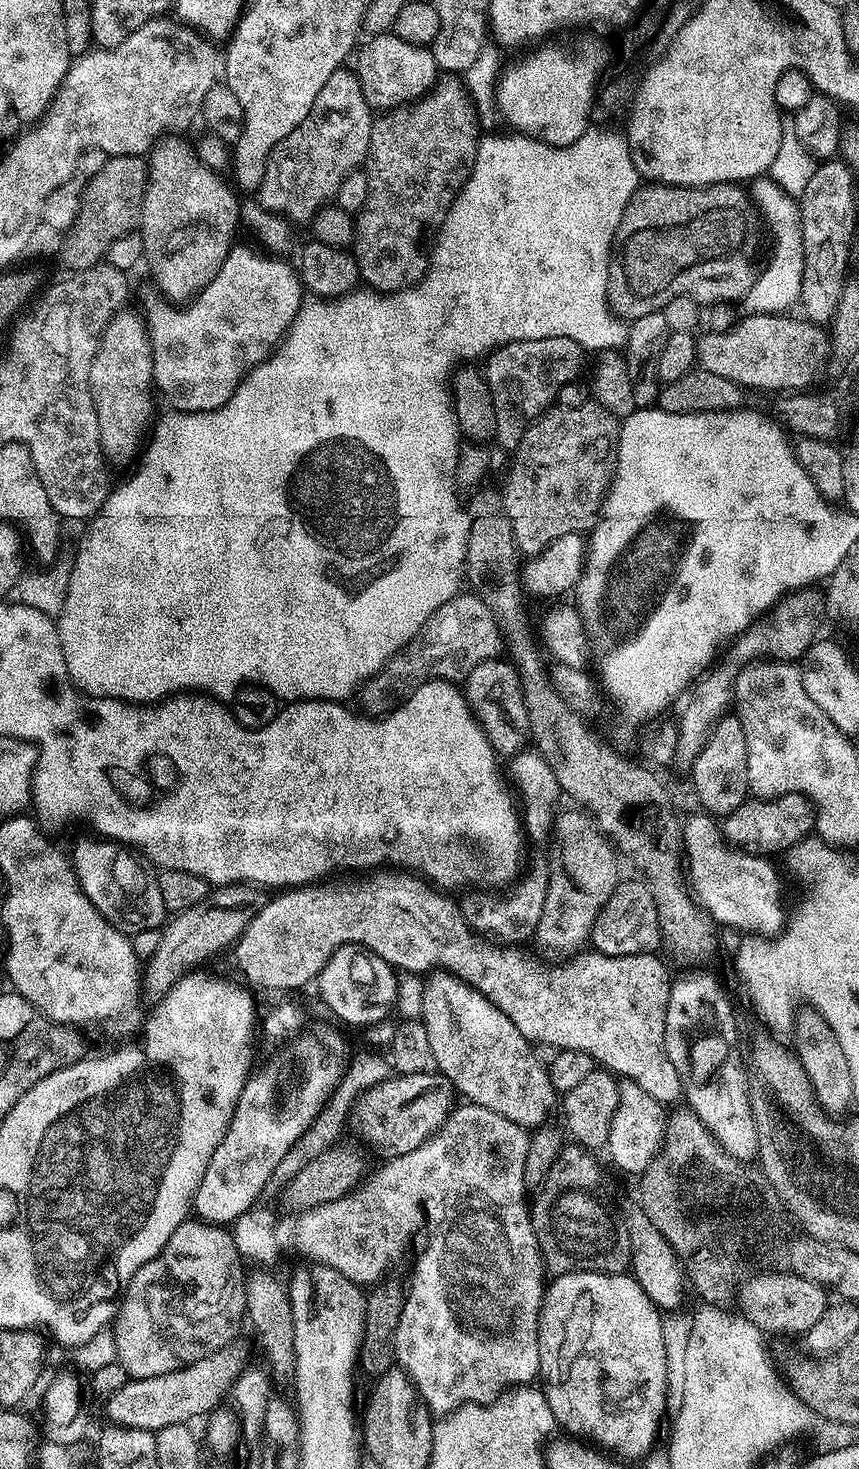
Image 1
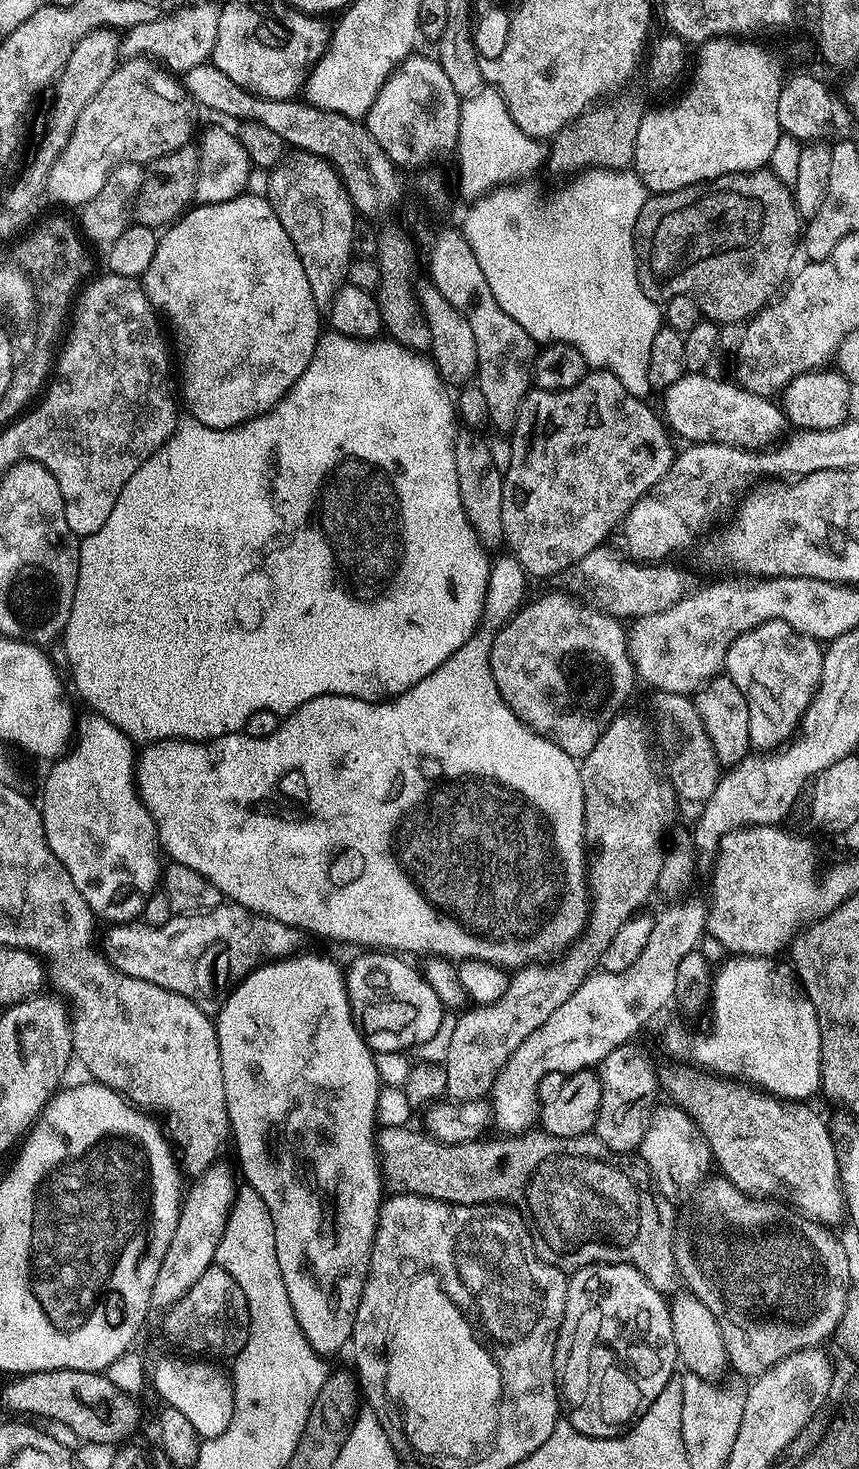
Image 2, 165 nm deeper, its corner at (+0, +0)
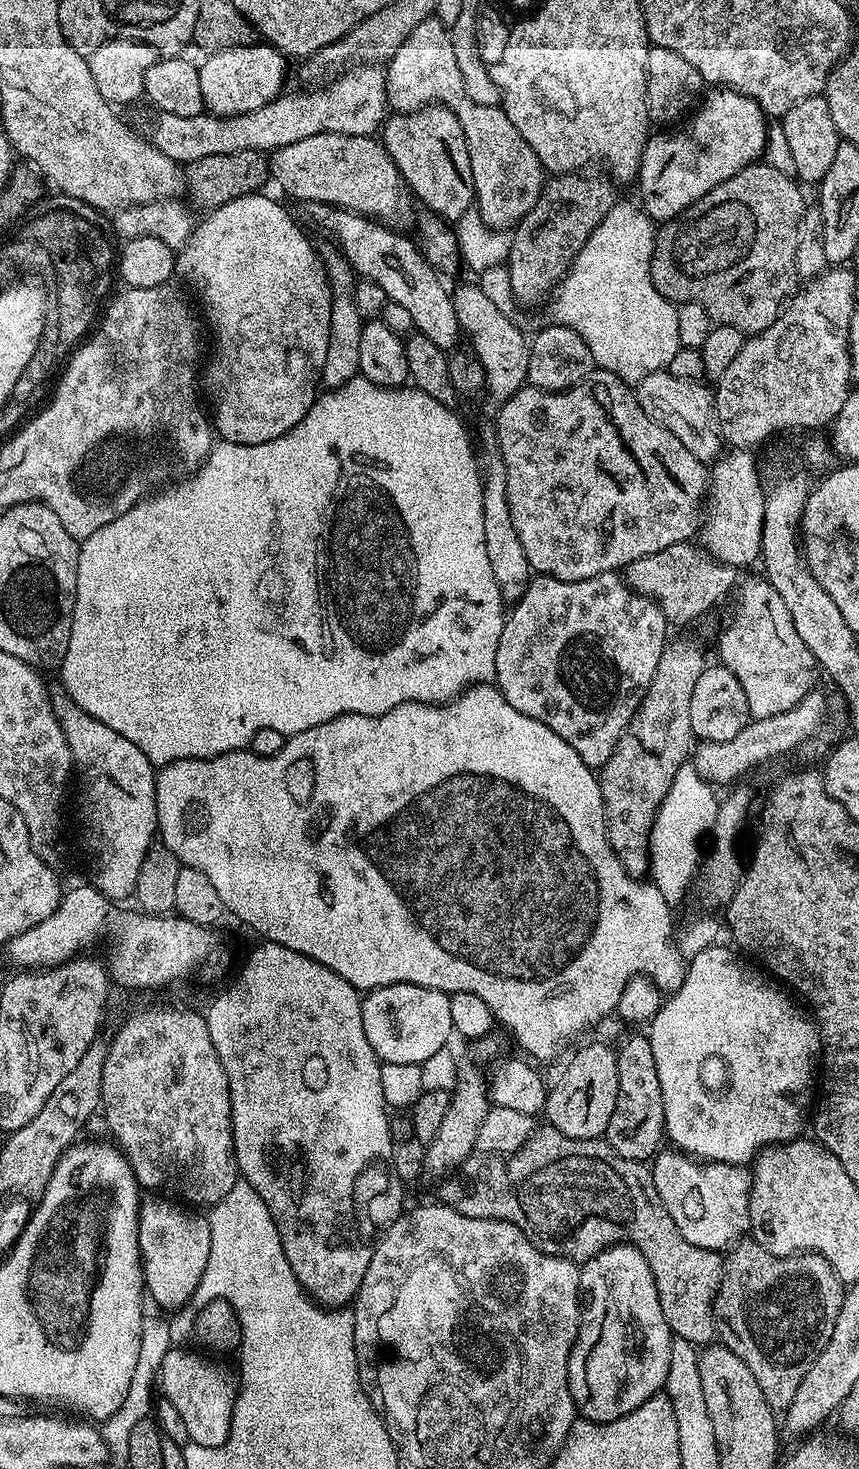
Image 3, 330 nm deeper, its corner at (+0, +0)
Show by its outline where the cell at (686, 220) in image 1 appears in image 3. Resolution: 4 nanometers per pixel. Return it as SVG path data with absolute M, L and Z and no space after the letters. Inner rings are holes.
M757 162L746 166L738 174L726 178L726 182L714 186L714 190L710 190L705 196L698 198L698 202L691 204L681 216L675 216L674 219L659 225L656 233L656 249L652 255L652 281L654 286L665 298L677 305L686 302L698 302L702 306L706 306L706 314L710 314L713 325L732 324L737 330L745 334L755 334L766 330L766 326L770 326L780 316L782 305L798 288L794 253L798 247L800 219L803 218L806 207L806 201L804 201L804 196L800 193L799 187L801 188L801 185L793 177L782 174L782 170L774 170L774 166L770 166L766 162Z

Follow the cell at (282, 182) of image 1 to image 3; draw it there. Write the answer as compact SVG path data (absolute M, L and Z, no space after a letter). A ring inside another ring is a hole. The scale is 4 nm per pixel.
M335 247L323 249L322 259L328 269L328 287L332 290L332 309L330 310L330 346L326 350L326 362L320 371L320 379L325 389L340 388L356 377L360 370L358 362L359 343L366 323L356 305L354 273L343 252Z

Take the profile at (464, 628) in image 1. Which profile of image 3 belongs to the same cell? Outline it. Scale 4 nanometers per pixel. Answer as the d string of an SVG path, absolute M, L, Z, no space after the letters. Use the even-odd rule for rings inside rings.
M692 542L675 544L666 550L658 550L658 554L638 558L626 569L628 585L654 600L672 626L688 624L706 615L728 591L731 593L737 587L736 576L737 569L724 564Z

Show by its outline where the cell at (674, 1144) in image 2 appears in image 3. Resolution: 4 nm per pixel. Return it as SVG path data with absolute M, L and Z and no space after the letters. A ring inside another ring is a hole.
M671 1151L657 1152L650 1164L652 1181L658 1190L658 1198L662 1198L662 1206L666 1206L666 1214L670 1214L670 1218L674 1218L674 1226L678 1226L678 1230L682 1234L682 1238L686 1238L686 1242L699 1248L705 1248L707 1252L723 1253L725 1250L731 1249L750 1228L751 1171L742 1164L701 1162L686 1152Z

